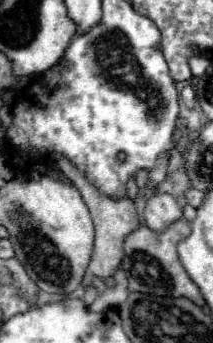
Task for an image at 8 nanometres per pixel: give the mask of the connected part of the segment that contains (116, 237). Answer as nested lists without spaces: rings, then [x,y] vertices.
[[[55,155],[53,161],[55,161],[55,167],[59,167],[59,169],[63,171],[63,175],[65,175],[67,179],[71,179],[71,183],[81,191],[83,201],[87,203],[89,213],[91,213],[91,219],[93,219],[93,223],[95,223],[95,251],[93,251],[93,259],[91,259],[91,263],[89,263],[89,269],[87,269],[87,273],[85,273],[85,277],[83,277],[83,287],[91,287],[91,285],[93,285],[93,277],[109,279],[109,277],[113,277],[115,271],[119,269],[119,265],[121,265],[121,261],[123,261],[125,237],[139,227],[137,209],[135,209],[135,203],[129,201],[127,197],[125,197],[125,199],[119,199],[119,201],[113,201],[113,199],[101,195],[101,193],[85,179],[85,175],[79,173],[65,157]]]

